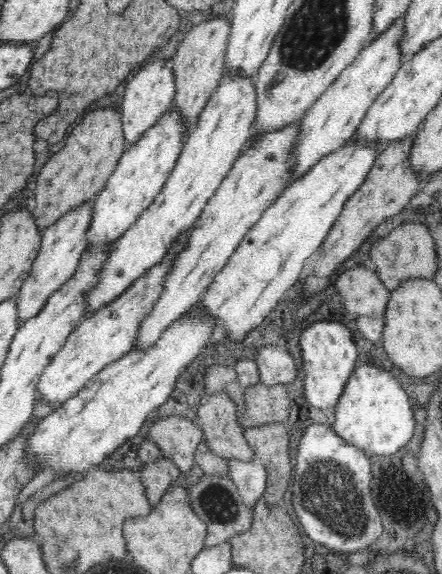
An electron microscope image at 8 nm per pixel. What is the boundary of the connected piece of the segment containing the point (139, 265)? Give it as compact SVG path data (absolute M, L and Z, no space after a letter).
M242 70L223 73L220 84L209 97L204 110L197 116L195 125L190 128L183 151L180 152L163 190L139 220L114 243L114 250L103 268L98 286L86 296L87 315L108 305L109 301L116 300L136 277L161 260L180 234L195 225L237 156L242 153L240 151L252 140L252 126L259 115L254 80L255 78L247 77Z

